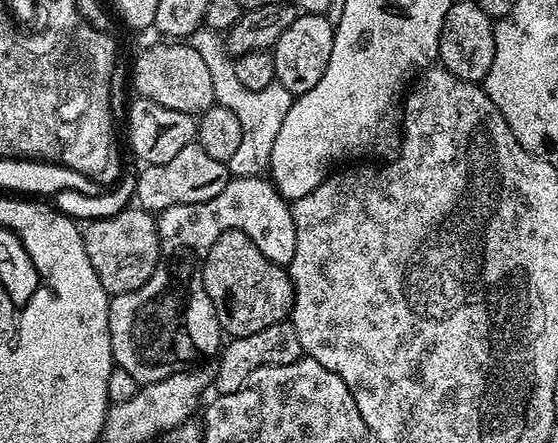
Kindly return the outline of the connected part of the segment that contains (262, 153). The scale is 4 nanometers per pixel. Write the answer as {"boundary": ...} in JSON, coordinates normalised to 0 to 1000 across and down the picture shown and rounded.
{"boundary":[[[357,61],[341,79],[335,97],[358,120],[366,142],[373,147],[387,233],[418,251],[432,278],[430,332],[407,366],[407,381],[416,400],[425,402],[455,402],[470,395],[484,377],[489,318],[495,316],[511,257],[522,242],[525,214],[495,185],[464,203],[439,199],[432,181],[425,178],[419,142],[409,131],[405,88],[394,70]]]}

